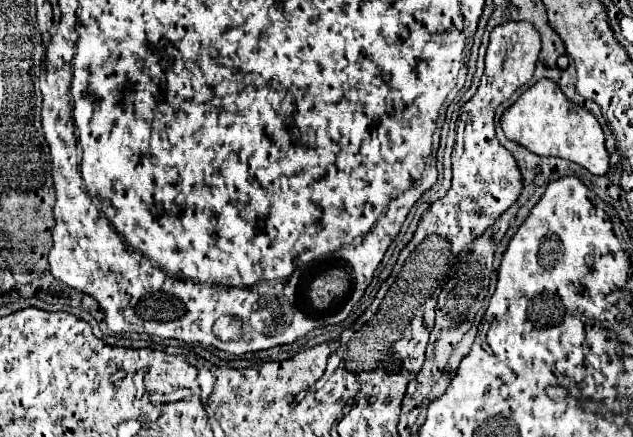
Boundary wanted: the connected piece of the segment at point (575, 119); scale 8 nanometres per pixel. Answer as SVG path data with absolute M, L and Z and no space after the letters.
M539 80L529 90L525 90L519 100L507 108L501 116L501 128L505 136L537 156L559 156L571 160L591 174L603 176L609 170L609 152L605 150L605 134L597 118L561 92L561 88L551 80Z

